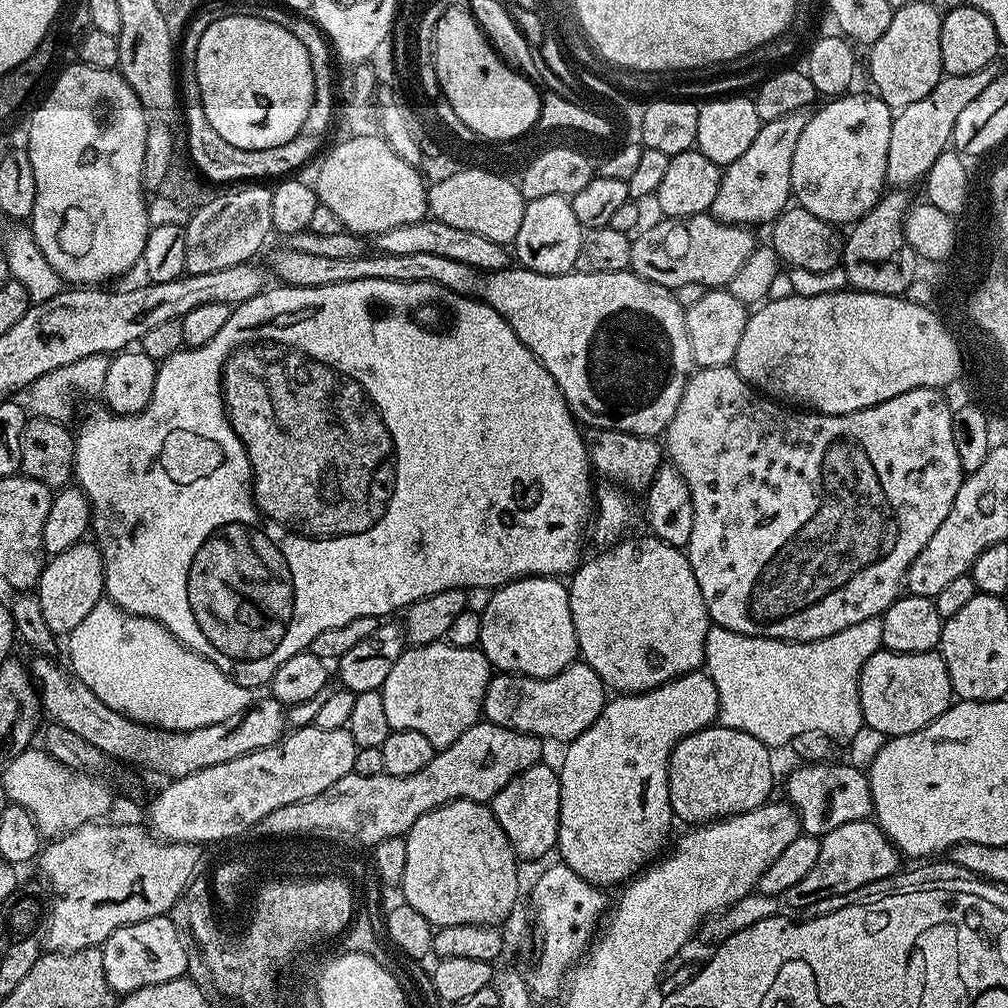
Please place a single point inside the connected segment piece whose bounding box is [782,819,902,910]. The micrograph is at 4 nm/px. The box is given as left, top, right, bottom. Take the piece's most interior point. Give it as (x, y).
(858, 853)

